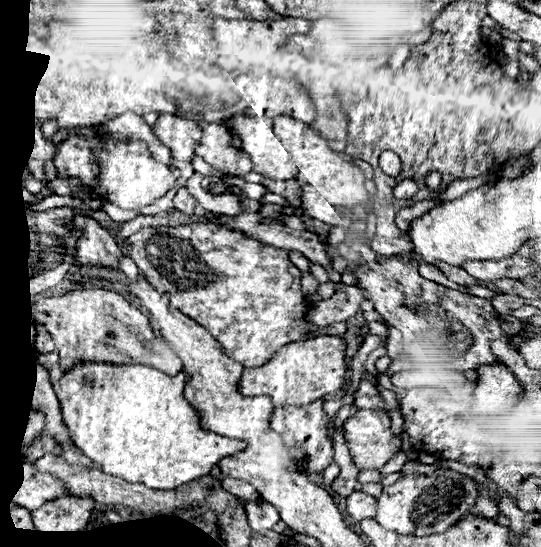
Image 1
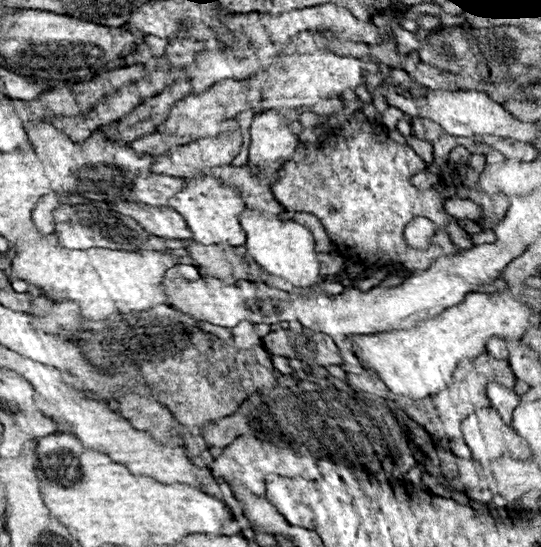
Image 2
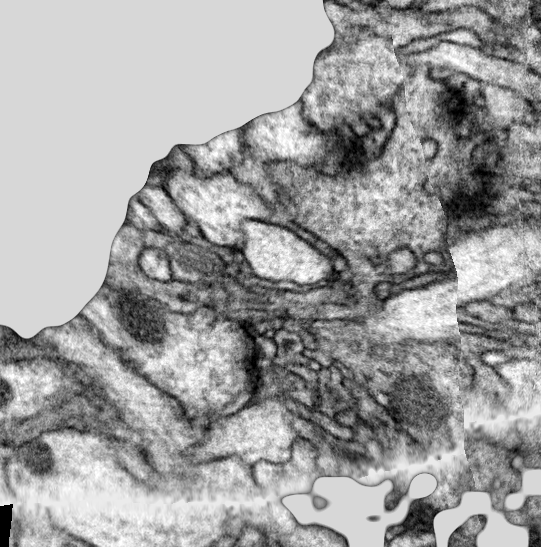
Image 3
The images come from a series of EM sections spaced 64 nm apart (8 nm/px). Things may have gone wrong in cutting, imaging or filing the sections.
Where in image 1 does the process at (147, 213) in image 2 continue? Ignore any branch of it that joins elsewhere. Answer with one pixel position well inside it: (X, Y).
(215, 145)

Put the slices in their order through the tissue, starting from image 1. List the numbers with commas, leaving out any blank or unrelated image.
1, 3, 2

